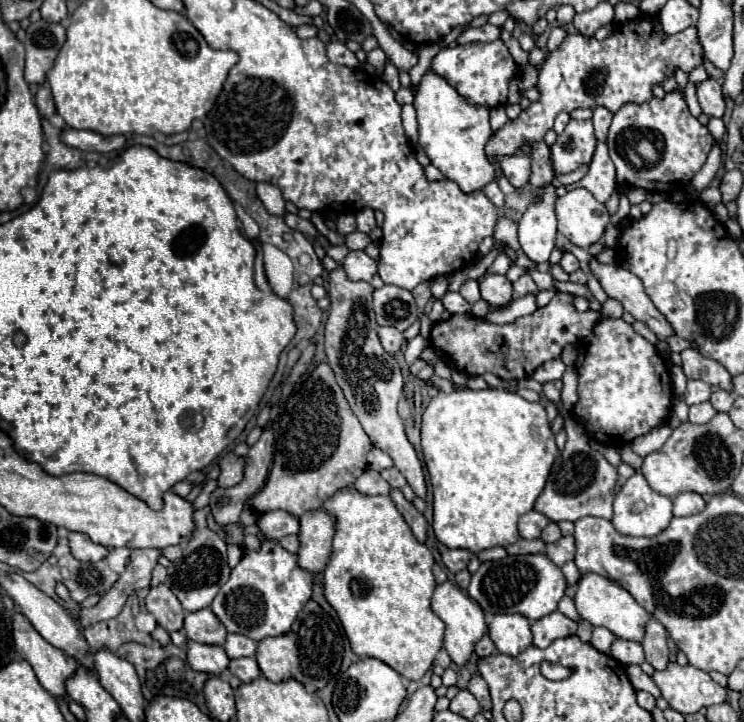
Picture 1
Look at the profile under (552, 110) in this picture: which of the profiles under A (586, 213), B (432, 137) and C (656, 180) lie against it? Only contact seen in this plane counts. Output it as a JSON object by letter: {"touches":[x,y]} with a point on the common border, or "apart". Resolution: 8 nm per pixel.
{"A":"apart","B":{"touches":[485,153]},"C":{"touches":[633,102]}}

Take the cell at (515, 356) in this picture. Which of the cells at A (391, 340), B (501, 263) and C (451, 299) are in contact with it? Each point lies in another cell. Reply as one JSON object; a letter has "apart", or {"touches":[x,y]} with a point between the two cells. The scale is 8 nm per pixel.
{"A":"apart","B":"apart","C":{"touches":[461,313]}}

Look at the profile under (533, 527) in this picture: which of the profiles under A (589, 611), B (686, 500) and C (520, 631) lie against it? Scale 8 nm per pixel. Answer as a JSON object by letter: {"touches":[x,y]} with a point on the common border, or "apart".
{"A":"apart","B":"apart","C":"apart"}

